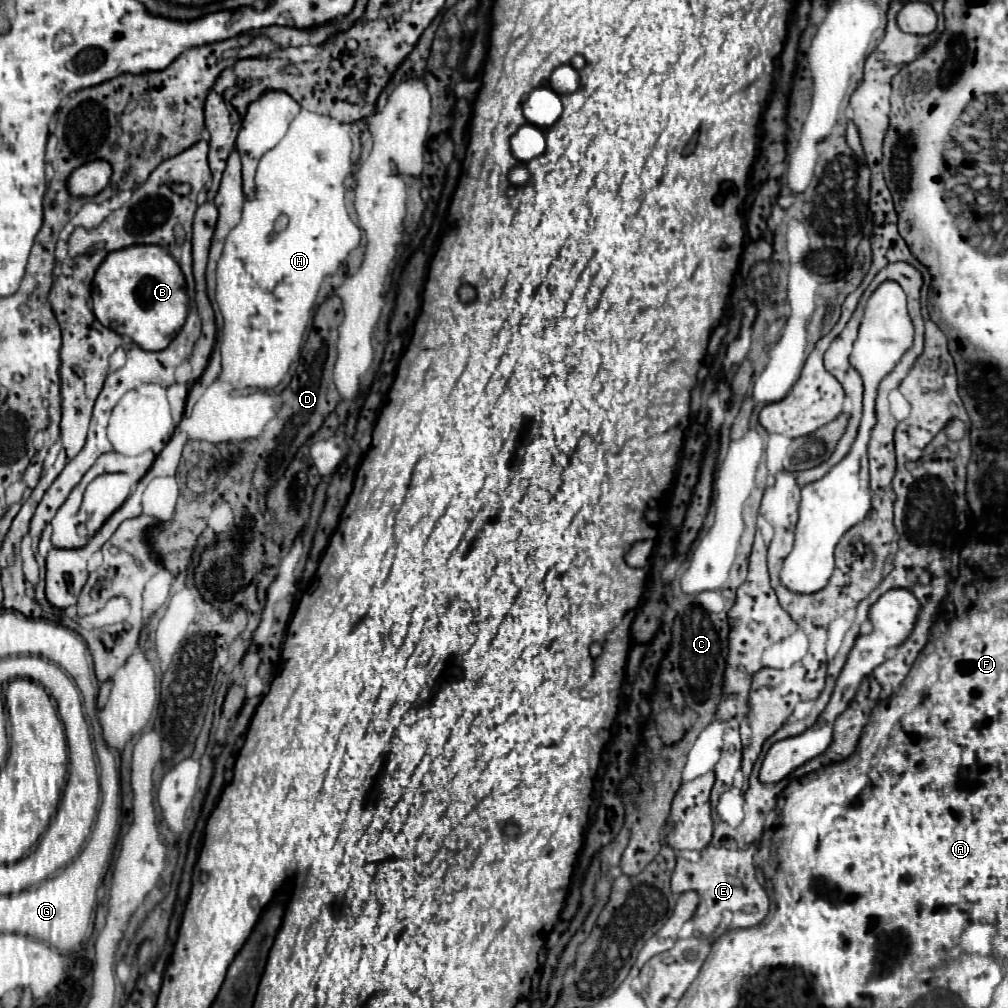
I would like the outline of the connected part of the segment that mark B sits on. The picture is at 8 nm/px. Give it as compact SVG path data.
M135 244L109 252L93 280L93 312L103 326L129 336L145 350L167 348L187 318L183 272L175 258L155 244Z

